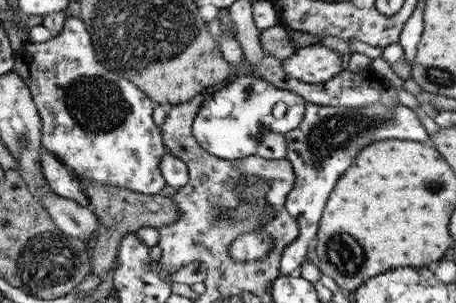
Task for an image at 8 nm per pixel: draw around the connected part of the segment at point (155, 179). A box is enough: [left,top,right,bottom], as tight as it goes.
[16,16,167,196]

